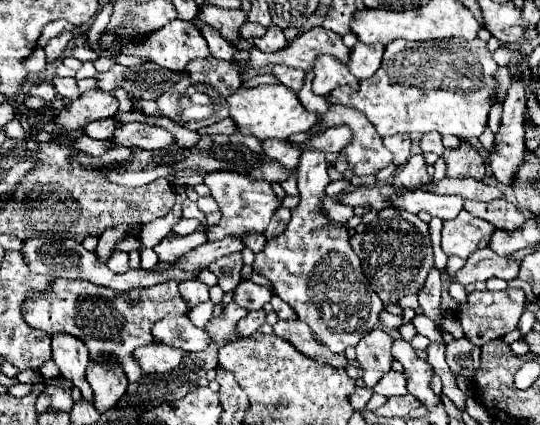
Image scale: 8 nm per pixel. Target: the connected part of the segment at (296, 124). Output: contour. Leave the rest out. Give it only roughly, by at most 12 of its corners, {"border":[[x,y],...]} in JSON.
{"border":[[284,84],[228,96],[238,132],[286,140],[308,132],[296,92]]}

